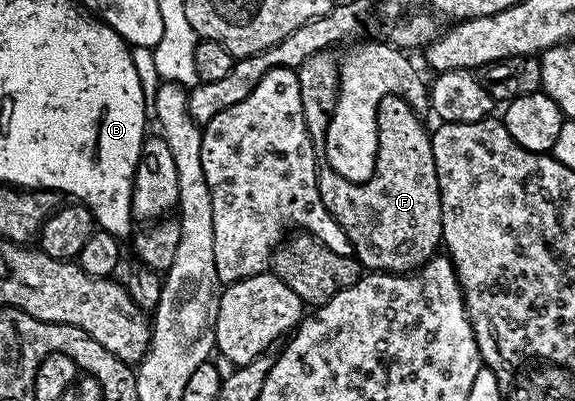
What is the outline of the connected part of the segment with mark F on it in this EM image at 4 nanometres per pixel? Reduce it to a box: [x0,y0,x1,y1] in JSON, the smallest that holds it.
[317,94,443,274]

